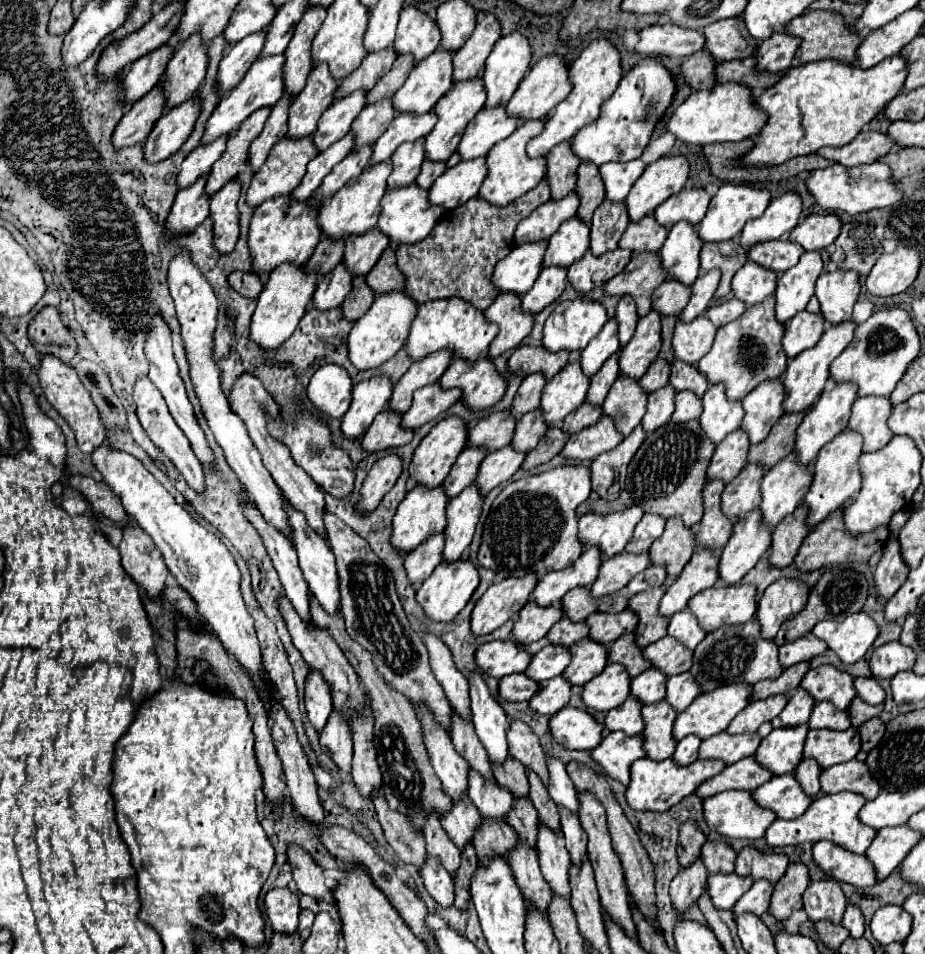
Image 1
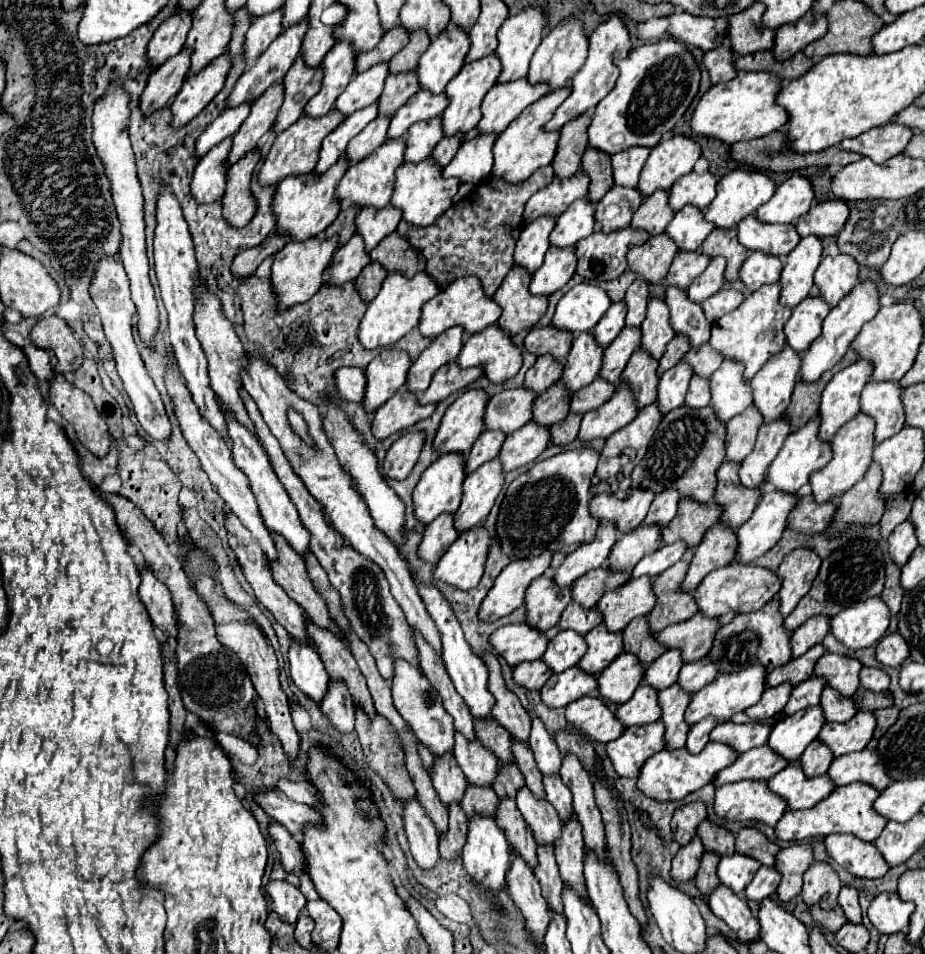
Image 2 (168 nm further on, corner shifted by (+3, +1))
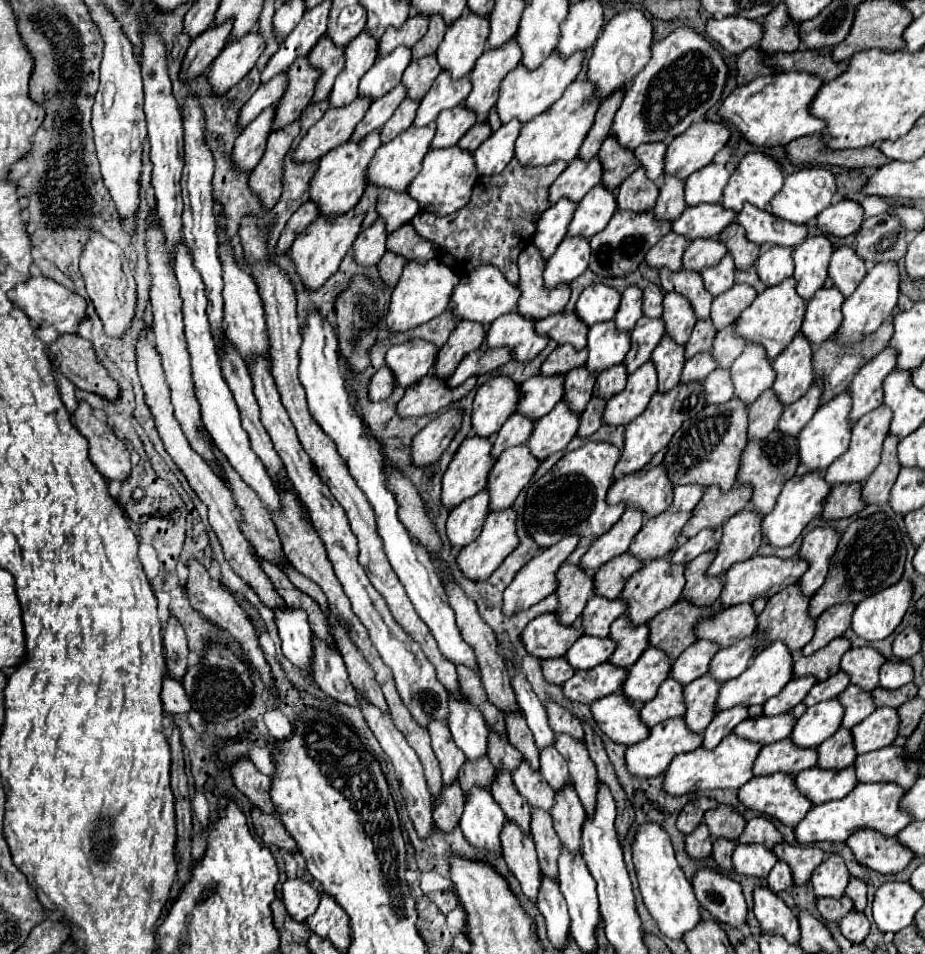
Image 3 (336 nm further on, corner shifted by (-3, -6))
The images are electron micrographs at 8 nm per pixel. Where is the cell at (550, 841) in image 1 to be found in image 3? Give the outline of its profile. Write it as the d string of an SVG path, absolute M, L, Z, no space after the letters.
M523 761L519 769L513 773L513 783L521 797L533 807L533 809L543 809L551 811L555 805L555 791L547 787L547 781L541 775L535 775L535 771L529 771L527 763Z

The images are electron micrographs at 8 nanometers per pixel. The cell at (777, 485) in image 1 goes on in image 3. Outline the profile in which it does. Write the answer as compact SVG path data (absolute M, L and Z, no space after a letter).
M841 393L831 403L821 405L813 419L807 423L807 427L799 433L799 465L805 467L805 471L827 471L831 463L835 463L849 447L849 435L851 427L847 423L847 415L851 411L851 397L847 393Z

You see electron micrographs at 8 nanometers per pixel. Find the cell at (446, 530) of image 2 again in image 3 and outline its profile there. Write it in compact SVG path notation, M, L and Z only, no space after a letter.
M479 491L473 499L465 499L459 507L455 507L455 511L449 513L447 537L455 553L459 553L467 543L477 539L487 517L487 503L487 491Z

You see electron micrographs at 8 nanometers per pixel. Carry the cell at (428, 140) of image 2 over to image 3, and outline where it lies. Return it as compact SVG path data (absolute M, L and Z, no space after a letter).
M453 107L443 111L435 121L435 137L431 141L431 149L455 147L461 135L475 123L471 123L471 111L463 111L463 107Z

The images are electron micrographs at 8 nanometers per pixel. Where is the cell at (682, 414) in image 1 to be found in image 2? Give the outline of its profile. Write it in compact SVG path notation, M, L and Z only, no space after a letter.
M695 374L691 378L685 404L691 406L691 408L705 408L709 404L709 400L711 400L711 394L709 394L709 378L703 378L703 376L697 376Z

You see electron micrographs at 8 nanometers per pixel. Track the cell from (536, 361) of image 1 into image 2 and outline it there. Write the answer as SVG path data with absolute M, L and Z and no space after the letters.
M553 326L545 328L531 328L525 336L525 348L533 354L551 354L557 360L563 360L569 354L573 342L571 332L559 332Z

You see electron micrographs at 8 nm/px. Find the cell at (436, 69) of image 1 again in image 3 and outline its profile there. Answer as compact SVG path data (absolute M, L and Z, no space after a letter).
M465 13L445 33L443 43L437 49L437 61L453 81L467 75L475 61L483 55L489 35L487 17Z

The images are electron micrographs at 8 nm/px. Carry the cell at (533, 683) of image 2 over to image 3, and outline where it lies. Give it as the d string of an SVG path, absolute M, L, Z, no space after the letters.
M563 657L559 659L547 659L541 663L541 673L545 677L547 683L551 685L563 685L569 677L573 677L575 671L571 671L571 667L565 663Z

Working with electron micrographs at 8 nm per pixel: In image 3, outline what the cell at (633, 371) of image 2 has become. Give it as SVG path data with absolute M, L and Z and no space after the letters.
M663 337L659 341L659 345L655 347L655 351L651 353L651 363L655 365L655 369L659 373L657 391L659 393L671 391L679 383L679 375L685 365L683 345L677 345L669 337Z

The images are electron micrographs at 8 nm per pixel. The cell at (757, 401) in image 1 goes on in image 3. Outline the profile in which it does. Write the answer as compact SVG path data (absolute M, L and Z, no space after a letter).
M799 333L789 343L787 351L783 351L783 355L779 355L779 359L773 363L775 381L771 389L781 405L799 401L811 387L811 351L811 345Z

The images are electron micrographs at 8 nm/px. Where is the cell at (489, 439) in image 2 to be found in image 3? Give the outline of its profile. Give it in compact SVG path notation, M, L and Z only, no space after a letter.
M513 413L513 415L505 421L505 425L501 427L501 431L497 433L497 437L495 437L495 441L493 441L491 457L497 459L505 449L523 445L525 439L529 439L529 435L531 435L531 427L533 427L533 421L523 419L521 415L515 415L515 413Z

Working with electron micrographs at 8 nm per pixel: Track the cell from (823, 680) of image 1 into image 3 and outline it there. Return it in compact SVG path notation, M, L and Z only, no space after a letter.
M873 647L849 649L841 657L839 669L849 675L851 683L863 691L873 691L879 685L879 667L885 663L883 655Z

